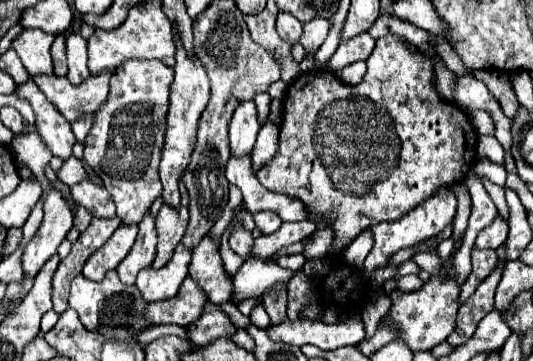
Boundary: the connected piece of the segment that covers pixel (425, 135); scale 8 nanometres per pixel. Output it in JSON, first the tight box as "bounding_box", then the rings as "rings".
{"bounding_box":[257,35,477,259],"rings":[[[385,35],[377,39],[377,45],[371,53],[371,57],[367,59],[367,73],[363,77],[363,81],[359,85],[343,85],[339,81],[339,77],[335,77],[335,73],[331,71],[315,71],[311,73],[311,81],[309,81],[309,71],[301,73],[299,77],[295,77],[295,81],[289,83],[287,87],[287,95],[283,99],[283,119],[281,119],[281,131],[279,131],[279,149],[275,153],[275,157],[271,161],[267,161],[265,165],[261,165],[261,169],[257,171],[257,179],[271,191],[275,193],[285,193],[291,195],[299,201],[303,201],[303,205],[307,207],[309,213],[313,213],[315,217],[325,219],[331,229],[333,229],[333,249],[331,249],[331,257],[339,259],[339,253],[365,229],[369,229],[371,225],[377,225],[381,221],[395,221],[399,217],[403,217],[405,213],[409,213],[411,209],[415,209],[417,205],[421,205],[425,199],[429,199],[431,195],[435,195],[435,191],[439,187],[451,187],[455,183],[461,183],[471,165],[473,165],[473,155],[475,155],[475,143],[477,143],[477,135],[475,129],[471,125],[471,119],[465,111],[461,111],[459,107],[445,103],[435,89],[431,87],[431,77],[433,77],[433,63],[415,47],[411,45],[407,39],[399,37],[399,35]]]}

